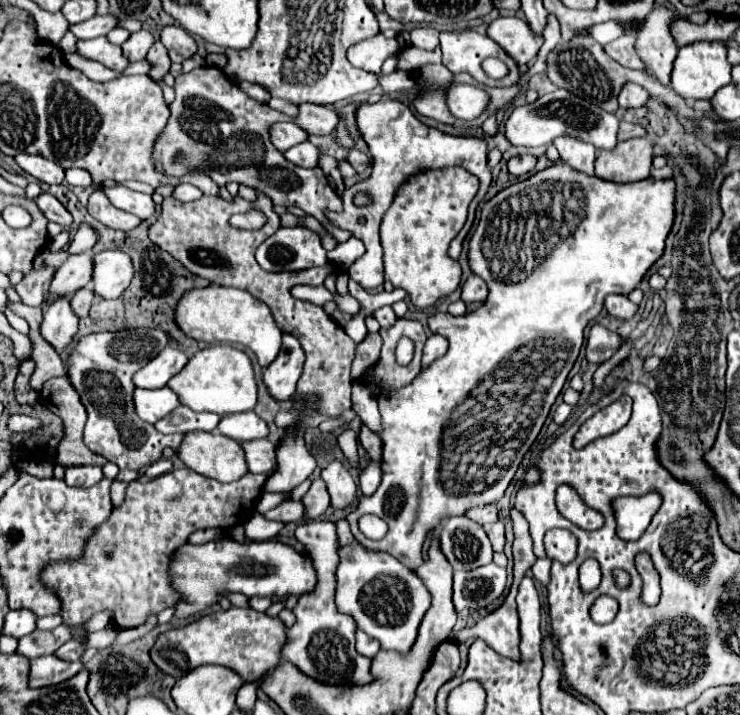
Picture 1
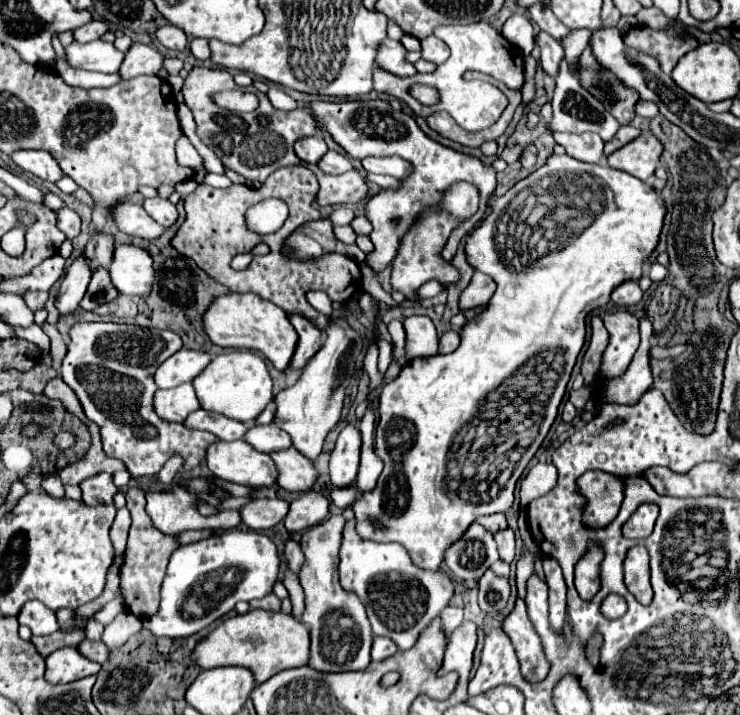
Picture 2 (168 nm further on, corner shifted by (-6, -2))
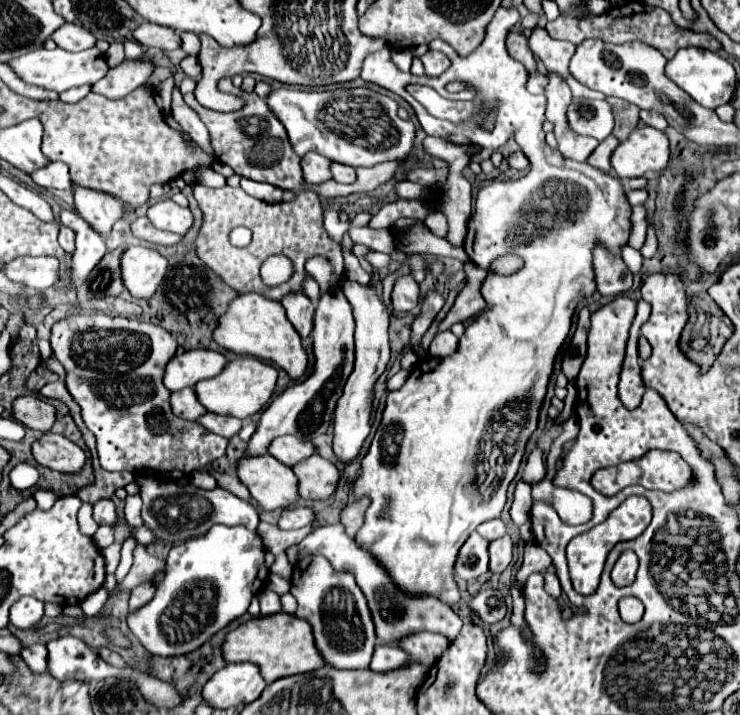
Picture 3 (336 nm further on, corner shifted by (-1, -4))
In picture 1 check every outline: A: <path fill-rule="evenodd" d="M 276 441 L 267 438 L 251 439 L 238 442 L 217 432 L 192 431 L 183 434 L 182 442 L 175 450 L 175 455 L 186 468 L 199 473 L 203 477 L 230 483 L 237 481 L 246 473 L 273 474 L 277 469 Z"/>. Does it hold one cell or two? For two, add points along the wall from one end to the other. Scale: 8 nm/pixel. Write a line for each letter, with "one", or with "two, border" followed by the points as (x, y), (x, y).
A: two, border (240, 442), (242, 457), (249, 472)

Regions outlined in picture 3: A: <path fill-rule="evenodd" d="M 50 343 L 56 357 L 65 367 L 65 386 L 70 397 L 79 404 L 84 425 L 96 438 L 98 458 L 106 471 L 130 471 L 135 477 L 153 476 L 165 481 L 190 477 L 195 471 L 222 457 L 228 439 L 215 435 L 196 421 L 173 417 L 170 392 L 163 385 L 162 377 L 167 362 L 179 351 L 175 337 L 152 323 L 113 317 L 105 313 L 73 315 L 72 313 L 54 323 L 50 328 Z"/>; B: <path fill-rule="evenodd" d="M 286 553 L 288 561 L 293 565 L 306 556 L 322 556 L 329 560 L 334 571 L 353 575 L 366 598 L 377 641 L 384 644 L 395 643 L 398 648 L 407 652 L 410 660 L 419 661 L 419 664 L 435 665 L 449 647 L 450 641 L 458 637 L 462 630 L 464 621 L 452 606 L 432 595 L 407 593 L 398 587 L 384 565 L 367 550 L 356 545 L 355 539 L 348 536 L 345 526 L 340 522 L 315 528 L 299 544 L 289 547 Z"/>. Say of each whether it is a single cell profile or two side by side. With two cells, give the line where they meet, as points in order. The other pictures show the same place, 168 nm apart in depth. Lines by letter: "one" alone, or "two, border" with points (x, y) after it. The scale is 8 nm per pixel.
A: one
B: two, border (449, 642), (441, 632), (422, 630), (401, 637), (395, 643)

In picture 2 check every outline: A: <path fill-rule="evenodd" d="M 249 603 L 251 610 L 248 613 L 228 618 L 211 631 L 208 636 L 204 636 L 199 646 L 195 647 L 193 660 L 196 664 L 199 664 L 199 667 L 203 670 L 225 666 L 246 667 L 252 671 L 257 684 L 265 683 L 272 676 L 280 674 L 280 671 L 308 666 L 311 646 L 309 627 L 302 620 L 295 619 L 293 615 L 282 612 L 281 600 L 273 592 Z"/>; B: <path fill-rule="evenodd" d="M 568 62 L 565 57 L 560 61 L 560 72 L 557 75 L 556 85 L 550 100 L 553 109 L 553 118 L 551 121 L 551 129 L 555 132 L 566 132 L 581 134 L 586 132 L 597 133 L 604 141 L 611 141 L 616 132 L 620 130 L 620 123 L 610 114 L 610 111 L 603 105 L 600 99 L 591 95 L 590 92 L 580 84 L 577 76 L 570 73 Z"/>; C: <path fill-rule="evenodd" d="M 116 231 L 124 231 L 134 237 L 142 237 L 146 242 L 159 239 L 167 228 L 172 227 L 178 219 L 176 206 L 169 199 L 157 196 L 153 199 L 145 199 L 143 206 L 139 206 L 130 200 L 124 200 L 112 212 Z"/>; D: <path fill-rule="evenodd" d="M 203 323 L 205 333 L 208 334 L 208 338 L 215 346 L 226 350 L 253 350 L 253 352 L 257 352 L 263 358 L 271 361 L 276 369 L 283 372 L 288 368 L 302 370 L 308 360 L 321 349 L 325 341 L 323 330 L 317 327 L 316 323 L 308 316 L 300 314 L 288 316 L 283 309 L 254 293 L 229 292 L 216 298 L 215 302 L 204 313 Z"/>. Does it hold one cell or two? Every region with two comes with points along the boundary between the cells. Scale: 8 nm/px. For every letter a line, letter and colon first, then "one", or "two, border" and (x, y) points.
A: two, border (251, 609), (266, 610), (280, 610)
B: one
C: two, border (143, 206), (156, 221), (166, 228)
D: two, border (289, 316), (289, 322), (298, 335), (289, 367)

